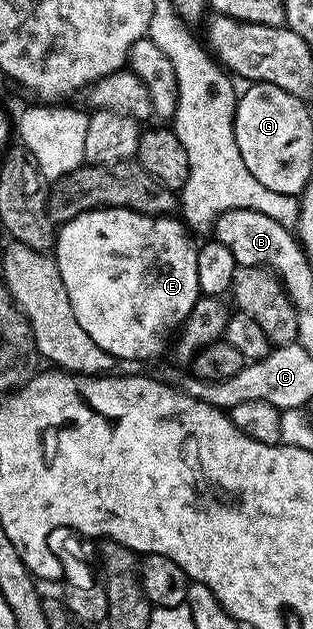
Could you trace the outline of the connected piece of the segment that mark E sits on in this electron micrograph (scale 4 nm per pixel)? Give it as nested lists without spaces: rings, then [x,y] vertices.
[[[97,208],[61,225],[56,236],[56,261],[60,278],[64,278],[64,290],[70,295],[72,314],[88,330],[88,338],[100,350],[112,354],[115,361],[150,360],[160,355],[186,323],[192,306],[200,298],[196,278],[198,248],[189,235],[181,219],[149,216],[130,208]]]

